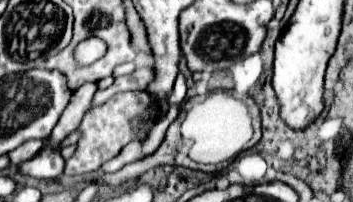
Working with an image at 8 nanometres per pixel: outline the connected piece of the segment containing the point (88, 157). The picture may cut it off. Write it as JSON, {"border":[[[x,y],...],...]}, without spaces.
{"border":[[[120,92],[120,94],[112,96],[108,102],[104,102],[102,106],[94,106],[86,112],[86,116],[80,124],[82,140],[78,142],[78,150],[74,152],[72,158],[66,160],[66,166],[64,166],[66,176],[86,176],[86,174],[98,170],[104,162],[118,156],[118,152],[130,140],[134,140],[130,122],[132,122],[134,116],[138,116],[140,112],[146,110],[146,106],[142,106],[140,94],[142,92]]]}

